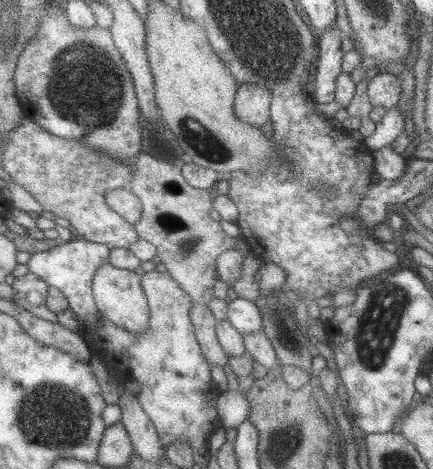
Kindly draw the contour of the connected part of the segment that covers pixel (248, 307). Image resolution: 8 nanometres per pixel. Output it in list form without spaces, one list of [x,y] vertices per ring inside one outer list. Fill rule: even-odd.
[[[240,296],[228,300],[228,321],[242,334],[258,333],[263,330],[261,311],[255,301]]]

